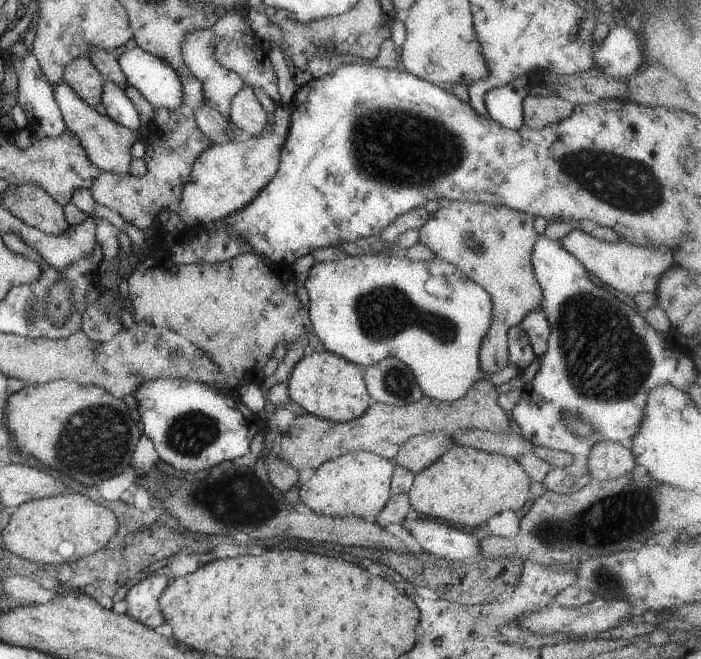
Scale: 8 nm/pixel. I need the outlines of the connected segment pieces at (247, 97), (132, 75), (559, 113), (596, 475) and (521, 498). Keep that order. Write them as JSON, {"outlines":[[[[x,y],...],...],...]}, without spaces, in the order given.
{"outlines":[[[[247,85],[241,87],[230,100],[228,121],[246,134],[255,137],[265,132],[265,115],[257,97]]],[[[142,48],[120,49],[117,62],[126,82],[153,106],[175,109],[182,102],[182,86],[177,73],[159,57]]],[[[525,95],[522,100],[522,124],[530,129],[543,128],[570,115],[574,105],[554,96]]],[[[599,441],[589,449],[586,462],[591,479],[614,479],[634,470],[631,451],[615,441]]],[[[454,444],[415,476],[407,494],[419,514],[474,528],[505,509],[520,514],[530,502],[530,476],[515,458]]]]}

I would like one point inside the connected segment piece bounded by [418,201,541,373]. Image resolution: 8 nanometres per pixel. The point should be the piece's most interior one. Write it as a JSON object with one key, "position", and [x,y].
{"position":[505,236]}

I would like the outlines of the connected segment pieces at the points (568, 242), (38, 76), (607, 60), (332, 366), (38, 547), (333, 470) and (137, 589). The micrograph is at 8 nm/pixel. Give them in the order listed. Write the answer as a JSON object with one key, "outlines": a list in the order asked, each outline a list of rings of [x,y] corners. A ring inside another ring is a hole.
{"outlines":[[[[577,227],[564,236],[560,243],[571,256],[581,262],[588,274],[631,297],[640,292],[655,294],[661,273],[675,264],[669,249],[659,252],[659,250],[638,247],[623,240],[619,240],[617,243],[606,243]]],[[[29,43],[23,58],[14,58],[10,54],[10,61],[16,74],[16,103],[21,107],[26,118],[25,129],[30,132],[33,139],[58,137],[65,130],[64,120],[55,102],[53,88],[40,69],[38,60],[29,48]]],[[[614,25],[613,28],[609,28],[605,38],[598,42],[592,42],[593,66],[599,66],[603,75],[617,79],[629,78],[632,74],[638,72],[644,63],[636,35],[624,26]]],[[[326,349],[301,357],[292,368],[286,387],[288,397],[299,404],[306,413],[336,423],[350,421],[363,414],[371,404],[364,371],[366,367],[350,363]]],[[[64,492],[18,504],[2,528],[3,548],[22,559],[43,564],[62,564],[103,548],[117,530],[113,512],[86,495]]],[[[367,451],[348,452],[317,466],[311,477],[299,484],[298,493],[307,510],[330,517],[357,517],[373,523],[390,497],[394,463]]],[[[163,574],[140,578],[124,597],[127,616],[152,629],[163,624],[158,598],[169,582],[167,576]]]]}

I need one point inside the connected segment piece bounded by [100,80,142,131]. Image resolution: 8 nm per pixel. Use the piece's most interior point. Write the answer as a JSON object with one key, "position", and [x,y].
{"position":[117,106]}

